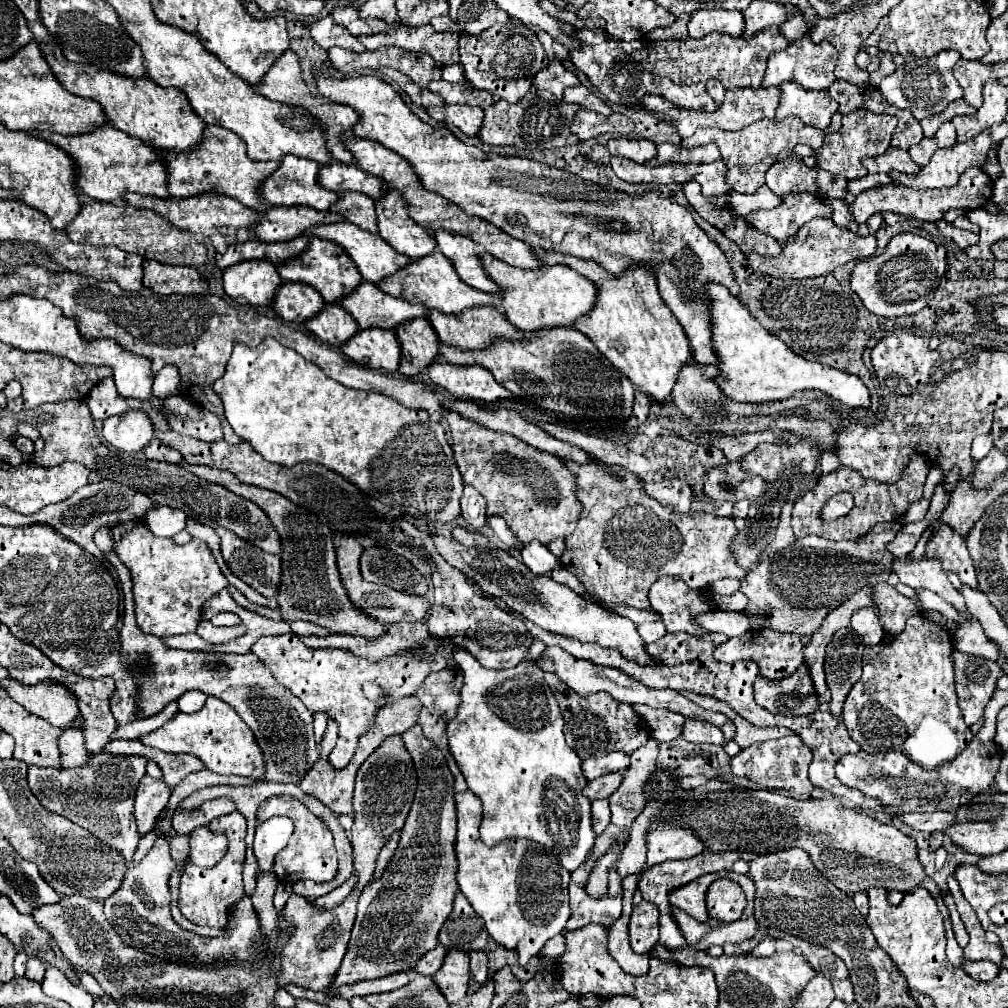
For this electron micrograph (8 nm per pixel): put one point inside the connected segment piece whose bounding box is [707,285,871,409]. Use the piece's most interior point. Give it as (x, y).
(755, 368)

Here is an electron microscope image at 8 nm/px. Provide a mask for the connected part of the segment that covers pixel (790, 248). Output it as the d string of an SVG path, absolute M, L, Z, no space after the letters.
M813 219L805 223L789 241L785 241L783 251L777 257L761 257L757 253L747 255L747 261L753 269L763 271L771 277L781 279L803 279L803 277L819 277L831 273L835 267L853 261L853 259L867 259L875 253L877 241L873 235L861 237L851 233L845 227L839 227L833 223L833 219Z

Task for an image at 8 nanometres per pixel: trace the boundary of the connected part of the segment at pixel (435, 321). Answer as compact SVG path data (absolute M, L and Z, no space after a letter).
M471 307L459 315L443 315L439 311L431 311L429 321L431 321L439 341L443 341L445 345L457 347L457 349L487 349L495 339L509 339L509 341L525 339L525 333L521 329L517 329L515 325L509 325L509 321L505 321L503 313L499 309L491 309L491 307Z

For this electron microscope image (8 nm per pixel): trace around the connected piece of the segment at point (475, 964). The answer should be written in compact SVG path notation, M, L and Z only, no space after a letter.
M471 951L469 953L471 957L471 975L477 983L485 983L487 981L487 957L485 957L485 951Z

